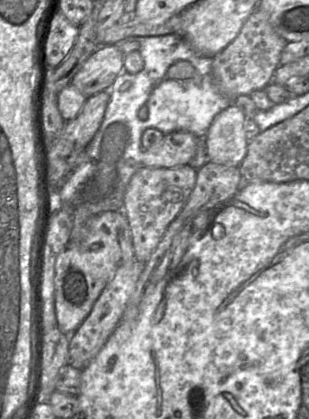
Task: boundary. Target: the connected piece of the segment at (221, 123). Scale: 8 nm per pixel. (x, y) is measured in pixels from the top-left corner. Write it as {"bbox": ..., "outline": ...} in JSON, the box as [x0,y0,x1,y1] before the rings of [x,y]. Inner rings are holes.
{"bbox":[204,103,249,166],"outline":[[[234,103],[214,118],[204,137],[208,161],[226,166],[241,164],[249,143],[244,128],[247,118]]]}

